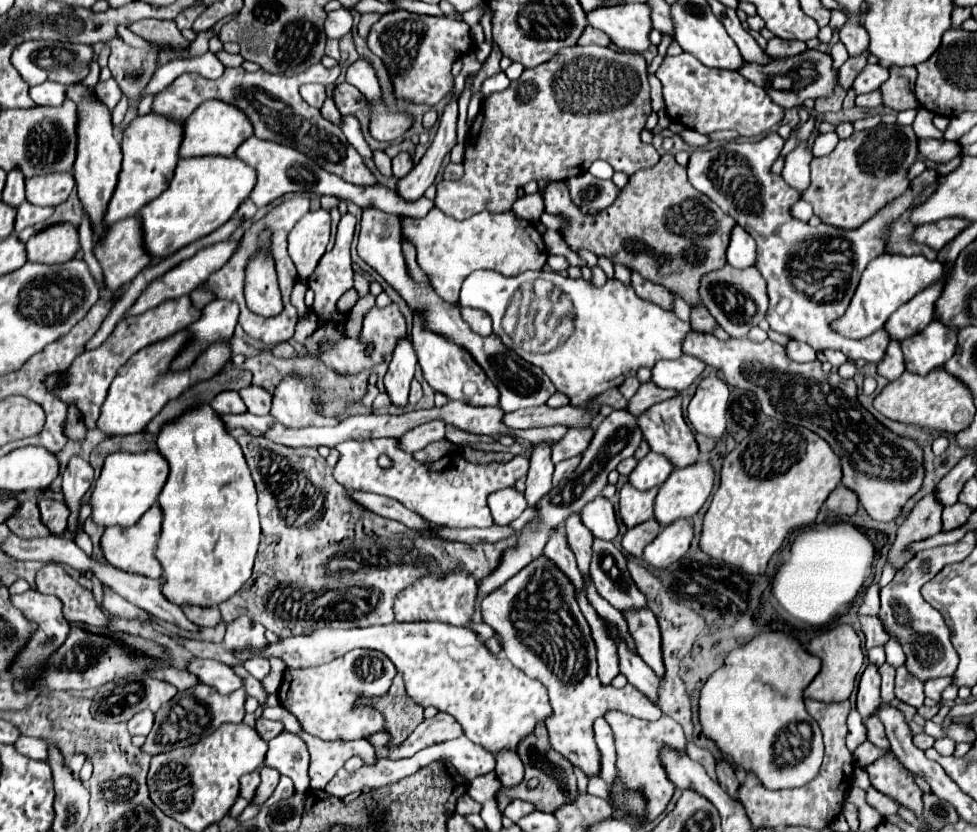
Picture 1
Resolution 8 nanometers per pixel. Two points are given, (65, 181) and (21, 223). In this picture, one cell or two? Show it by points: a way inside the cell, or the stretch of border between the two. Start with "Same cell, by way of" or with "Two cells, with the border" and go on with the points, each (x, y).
Two cells, with the border (26, 200), (27, 202), (30, 202), (32, 203), (32, 205), (35, 206), (50, 206), (55, 208)

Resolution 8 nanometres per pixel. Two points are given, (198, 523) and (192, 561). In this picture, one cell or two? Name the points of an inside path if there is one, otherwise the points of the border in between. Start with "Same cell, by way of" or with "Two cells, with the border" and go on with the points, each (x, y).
Same cell, by way of (194, 540)

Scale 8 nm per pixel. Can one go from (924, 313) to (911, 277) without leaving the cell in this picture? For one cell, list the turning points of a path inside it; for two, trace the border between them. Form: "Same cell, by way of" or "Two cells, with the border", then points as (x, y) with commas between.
Two cells, with the border (884, 328), (886, 321), (904, 303), (909, 303), (910, 299), (913, 299), (917, 294), (945, 278)

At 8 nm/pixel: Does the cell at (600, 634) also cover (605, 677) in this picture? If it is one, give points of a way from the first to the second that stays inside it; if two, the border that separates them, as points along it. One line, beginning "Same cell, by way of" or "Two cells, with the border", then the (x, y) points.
Same cell, by way of (605, 656)

